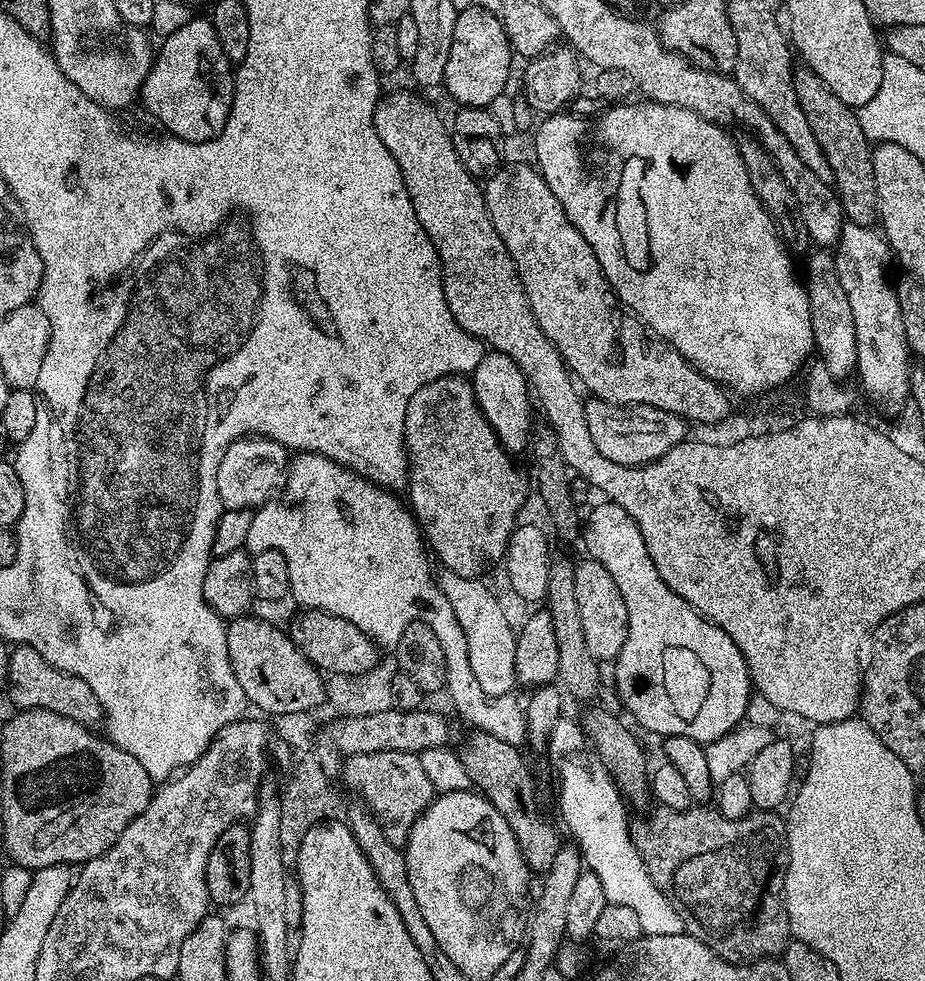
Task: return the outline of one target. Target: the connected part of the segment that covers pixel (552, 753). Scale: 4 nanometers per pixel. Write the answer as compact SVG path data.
M561 718L554 726L554 730L546 741L548 760L556 764L556 776L560 779L560 816L568 823L568 828L573 832L575 843L580 849L580 855L587 871L598 874L598 882L602 882L602 890L606 890L606 898L610 904L627 906L638 914L638 926L641 933L646 936L654 934L678 934L684 931L684 918L680 909L650 878L642 858L638 854L635 842L632 841L632 828L628 824L628 812L624 809L625 797L615 780L606 770L606 766L596 759L591 743L584 734L584 729L568 718Z

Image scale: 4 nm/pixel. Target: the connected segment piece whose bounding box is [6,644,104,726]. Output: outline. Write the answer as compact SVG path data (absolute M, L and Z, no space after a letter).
M17 644L10 651L10 678L8 679L6 696L7 699L12 699L17 704L15 707L20 710L26 708L50 710L54 714L74 718L74 722L89 726L96 726L96 723L101 723L104 720L104 711L94 690L90 686L86 686L86 682L82 682L82 678L58 670L50 662L46 662L46 658L42 658L42 654L38 654L38 650L34 650L29 644Z

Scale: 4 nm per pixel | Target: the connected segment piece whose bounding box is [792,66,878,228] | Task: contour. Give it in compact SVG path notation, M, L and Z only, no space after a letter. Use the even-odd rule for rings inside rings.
M806 66L797 67L793 71L792 81L794 82L794 94L798 94L798 106L802 106L802 110L806 114L806 122L810 122L810 130L814 130L814 138L818 138L818 142L822 146L822 154L826 154L826 162L830 162L831 183L835 187L837 196L840 197L840 205L847 223L866 226L867 228L873 227L878 220L878 209L876 207L878 194L874 182L872 148L869 147L868 136L860 125L859 115L850 105L842 102L842 98L838 98L838 94L829 90L826 82L822 82L822 78L818 78L818 74L814 74L814 70L810 70Z

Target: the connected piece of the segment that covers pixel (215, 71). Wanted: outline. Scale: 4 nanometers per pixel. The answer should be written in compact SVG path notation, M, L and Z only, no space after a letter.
M191 18L180 30L175 30L169 36L163 37L164 44L155 53L152 69L144 79L142 100L144 108L161 124L165 133L174 135L179 140L190 142L206 142L226 126L228 115L232 109L232 94L234 91L234 68L222 50L222 42L211 19L197 20Z

